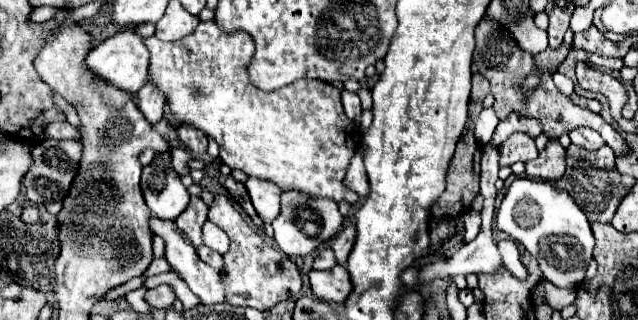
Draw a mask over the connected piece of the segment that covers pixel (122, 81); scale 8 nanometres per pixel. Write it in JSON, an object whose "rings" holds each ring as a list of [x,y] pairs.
{"rings":[[[122,30],[90,50],[90,54],[86,56],[86,68],[100,80],[128,94],[136,94],[148,82],[148,48],[144,46],[144,40],[134,34],[134,30]]]}

